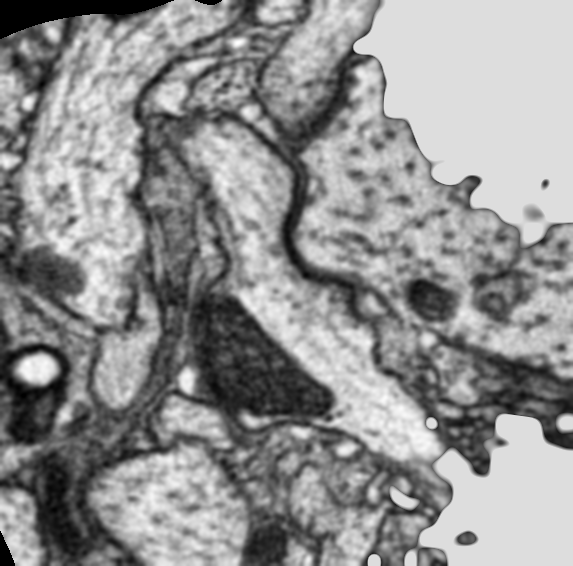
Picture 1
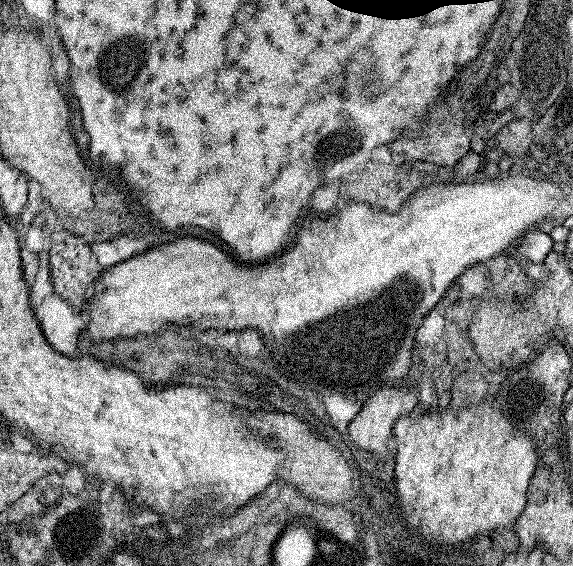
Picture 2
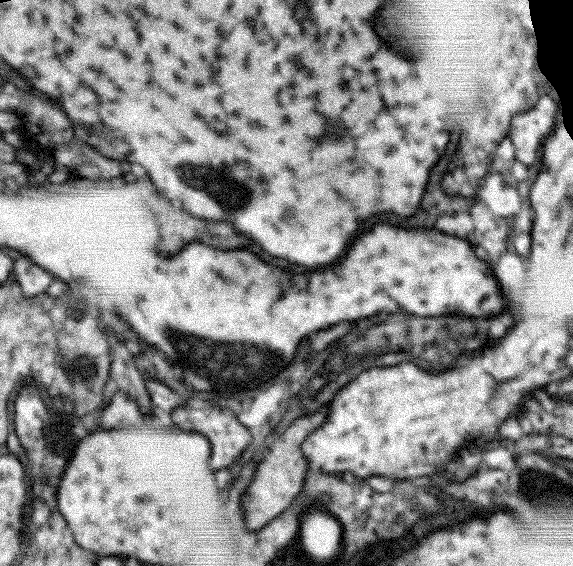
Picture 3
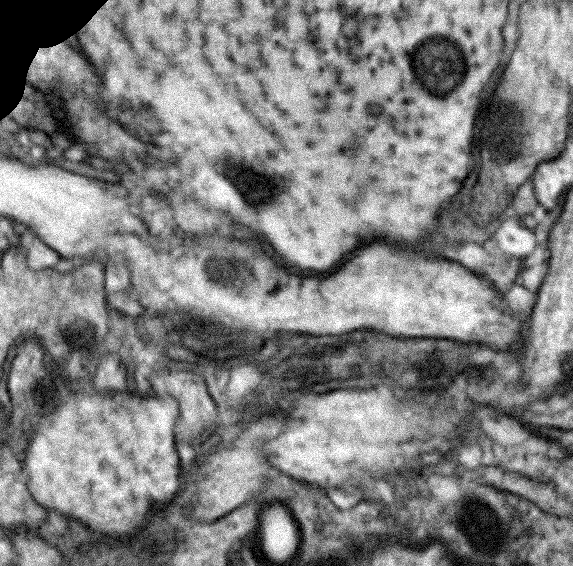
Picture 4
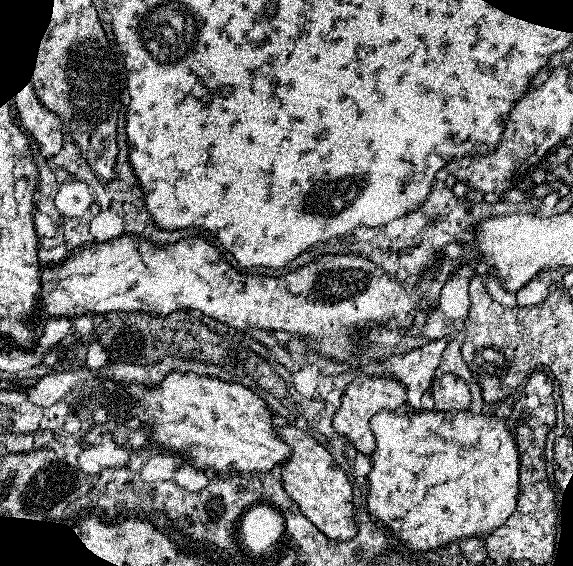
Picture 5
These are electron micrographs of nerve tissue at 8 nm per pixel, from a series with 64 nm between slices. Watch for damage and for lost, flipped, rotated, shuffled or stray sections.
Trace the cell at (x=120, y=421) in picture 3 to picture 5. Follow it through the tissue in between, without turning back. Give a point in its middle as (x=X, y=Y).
(x=452, y=394)

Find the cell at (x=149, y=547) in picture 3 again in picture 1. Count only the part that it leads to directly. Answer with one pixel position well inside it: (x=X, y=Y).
(x=183, y=517)

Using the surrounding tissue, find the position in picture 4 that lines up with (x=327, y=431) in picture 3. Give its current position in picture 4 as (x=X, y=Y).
(x=299, y=437)

